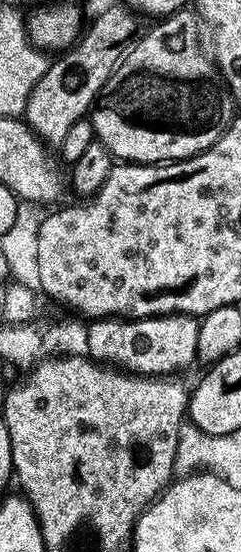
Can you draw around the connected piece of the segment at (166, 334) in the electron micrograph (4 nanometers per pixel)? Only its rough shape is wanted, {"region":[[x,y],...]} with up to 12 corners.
{"region":[[195,315],[87,324],[91,358],[168,377],[197,362]]}

